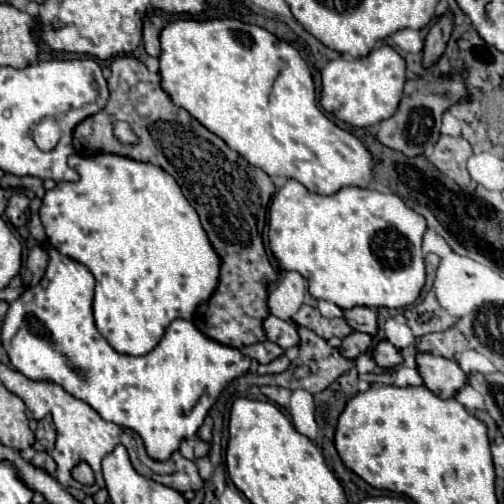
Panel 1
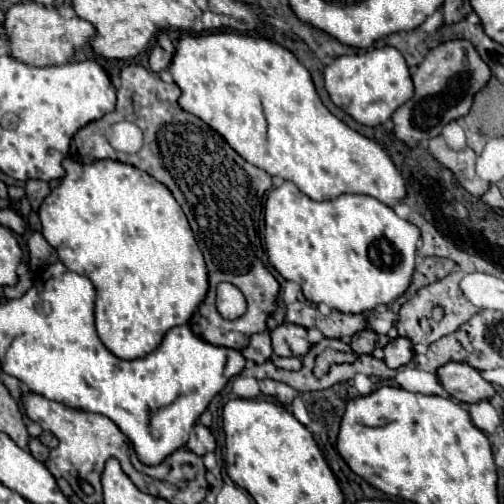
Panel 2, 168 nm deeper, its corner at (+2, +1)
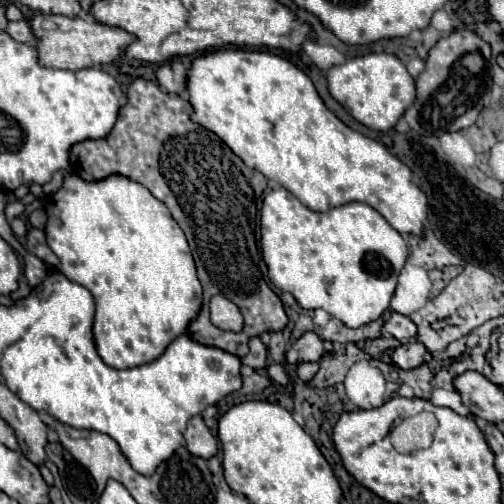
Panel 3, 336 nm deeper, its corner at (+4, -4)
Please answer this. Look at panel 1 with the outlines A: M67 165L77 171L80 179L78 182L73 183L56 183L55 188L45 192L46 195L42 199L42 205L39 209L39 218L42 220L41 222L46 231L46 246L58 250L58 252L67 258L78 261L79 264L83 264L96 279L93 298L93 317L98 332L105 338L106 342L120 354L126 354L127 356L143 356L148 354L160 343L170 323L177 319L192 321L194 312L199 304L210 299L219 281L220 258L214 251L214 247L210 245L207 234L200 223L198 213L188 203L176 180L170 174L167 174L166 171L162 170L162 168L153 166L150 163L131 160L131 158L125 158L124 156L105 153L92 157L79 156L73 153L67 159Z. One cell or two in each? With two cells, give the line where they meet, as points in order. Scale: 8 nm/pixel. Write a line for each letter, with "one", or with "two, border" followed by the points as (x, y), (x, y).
A: one

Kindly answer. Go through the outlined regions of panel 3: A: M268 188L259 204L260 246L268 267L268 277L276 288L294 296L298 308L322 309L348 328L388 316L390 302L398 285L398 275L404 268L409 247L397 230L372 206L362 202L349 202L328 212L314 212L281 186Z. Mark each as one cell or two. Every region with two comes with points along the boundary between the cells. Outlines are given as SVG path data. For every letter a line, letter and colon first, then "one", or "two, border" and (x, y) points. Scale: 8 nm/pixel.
A: one

